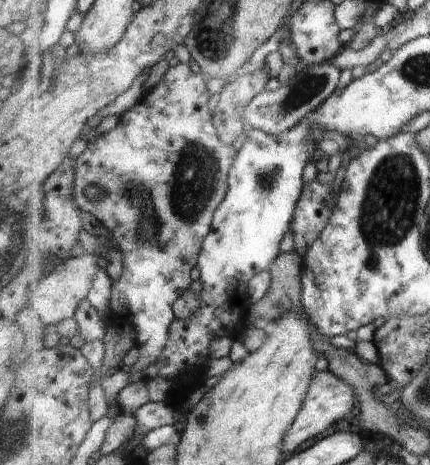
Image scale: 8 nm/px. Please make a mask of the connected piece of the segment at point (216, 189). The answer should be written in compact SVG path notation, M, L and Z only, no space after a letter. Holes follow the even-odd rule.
M174 62L166 74L163 81L159 82L156 87L142 97L136 106L129 111L125 112L119 119L118 126L99 137L95 143L91 143L87 147L87 151L81 155L79 159L79 175L77 175L77 187L75 187L75 199L79 199L79 205L87 211L87 213L93 213L97 215L111 231L111 235L121 249L124 260L124 272L119 281L114 283L113 287L113 317L117 321L118 325L129 323L135 327L137 331L137 344L141 350L142 357L138 359L138 362L132 367L133 372L140 372L150 365L154 365L155 361L165 353L167 345L169 345L169 337L171 337L171 327L176 321L176 313L174 311L175 305L182 299L182 296L190 291L191 285L193 285L193 269L199 266L200 256L207 237L214 231L214 218L219 207L226 202L227 195L230 194L230 173L234 169L234 165L239 157L241 144L231 145L231 143L225 143L223 137L219 134L218 124L215 122L214 113L211 113L209 109L209 103L211 103L211 91L207 87L206 75L201 72L195 73L191 69L190 63L178 63ZM89 185L99 185L99 187L107 187L107 199L103 203L93 203L89 197L87 197L87 187Z

